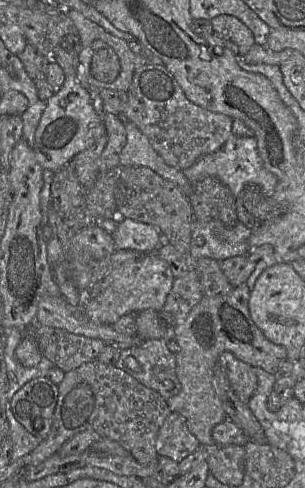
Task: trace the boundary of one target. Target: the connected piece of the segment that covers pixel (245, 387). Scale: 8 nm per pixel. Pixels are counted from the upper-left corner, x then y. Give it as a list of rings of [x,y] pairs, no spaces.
[[[229,351],[221,353],[219,363],[225,370],[236,395],[242,402],[247,404],[258,384],[254,367],[237,359]]]

